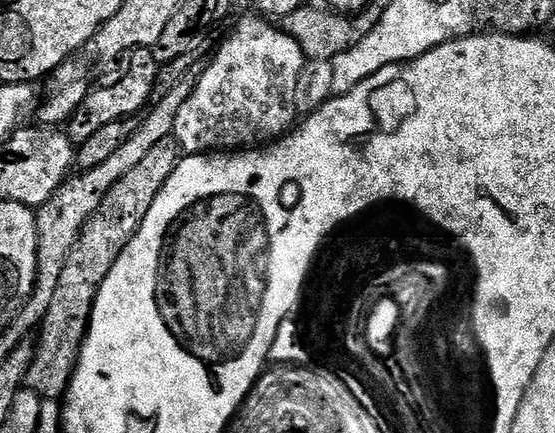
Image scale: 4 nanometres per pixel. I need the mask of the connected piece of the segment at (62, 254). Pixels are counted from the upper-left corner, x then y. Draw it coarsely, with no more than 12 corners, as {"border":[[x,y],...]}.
{"border":[[202,59],[154,101],[101,166],[38,209],[40,255],[67,263],[115,183],[174,133]]}

